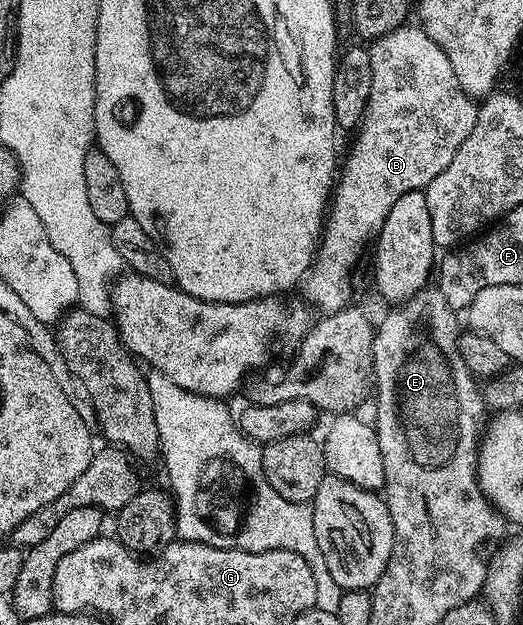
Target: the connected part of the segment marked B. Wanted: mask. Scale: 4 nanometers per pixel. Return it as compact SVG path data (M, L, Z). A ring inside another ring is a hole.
M406 24L381 38L374 38L368 51L371 56L369 106L356 135L357 140L349 155L346 158L344 155L313 264L299 286L299 290L305 293L304 301L310 307L318 306L325 316L339 312L354 301L353 265L357 262L357 249L361 242L368 238L369 241L376 239L383 228L383 220L387 220L387 212L391 212L399 196L424 190L435 176L439 176L439 172L443 172L443 168L451 164L451 160L455 160L455 152L459 152L463 140L471 136L471 128L475 128L477 119L478 103L463 90L463 84L459 84L459 76L455 76L455 68L451 68L447 52L443 52L443 48L439 48L439 44L435 44L420 25Z

